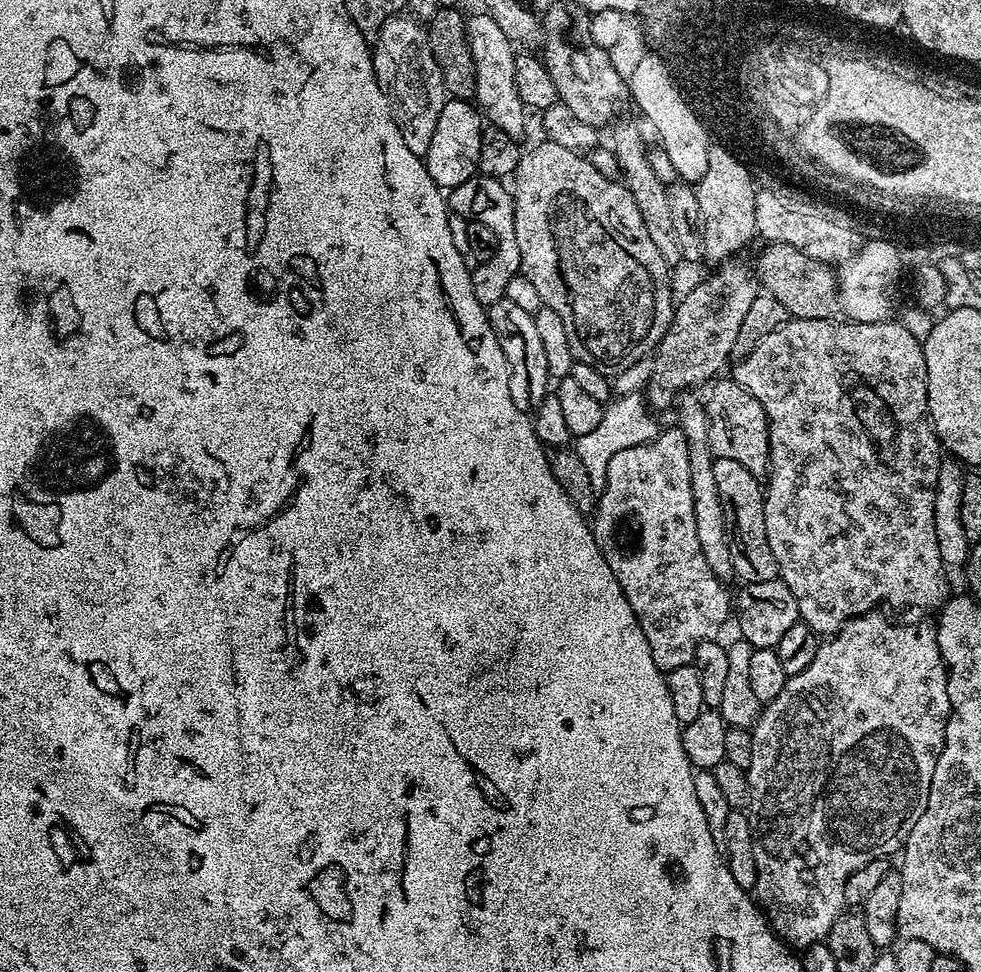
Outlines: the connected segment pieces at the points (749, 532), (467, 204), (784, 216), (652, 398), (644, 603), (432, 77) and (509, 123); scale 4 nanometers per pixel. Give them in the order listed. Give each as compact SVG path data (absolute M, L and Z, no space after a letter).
M716 458L714 482L718 485L722 510L725 512L726 534L729 536L730 555L735 575L744 584L770 582L777 579L780 567L770 550L770 538L766 538L766 514L764 513L764 488L761 477L750 474L746 466L730 458Z
M477 174L462 182L462 186L454 186L446 196L448 207L453 213L480 220L482 226L490 226L490 230L494 230L496 239L494 258L477 263L471 269L474 298L478 298L478 302L484 308L494 306L494 302L503 300L510 278L521 275L518 238L514 234L514 200L509 185L504 184L507 183L495 176Z
M792 186L788 192L764 187L757 191L755 196L757 235L769 243L794 246L807 257L827 264L848 260L862 246L859 234L846 221L840 219L836 209L800 190L803 189Z
M740 258L725 260L717 268L720 269L713 276L708 276L701 284L694 285L681 300L679 297L670 326L654 349L652 373L646 389L648 407L653 410L671 409L685 390L695 389L697 387L695 384L707 385L713 378L719 377L723 373L720 371L723 370L724 363L732 356L734 342L738 342L738 330L750 310L750 302L754 302L754 298L758 295L758 277L749 265L747 268L740 261Z
M671 426L661 431L650 442L630 446L630 450L621 450L619 454L614 454L610 458L610 466L606 470L606 482L602 491L599 493L594 515L590 520L590 527L598 546L604 555L604 561L614 570L614 578L618 578L618 586L626 594L626 602L630 602L630 610L634 610L634 618L638 618L638 626L642 626L642 634L646 634L646 642L650 642L650 654L654 658L656 665L660 667L661 672L668 673L678 666L686 666L693 663L696 659L696 651L702 642L717 639L721 634L720 627L724 623L729 623L730 613L734 608L734 600L728 596L729 585L725 581L715 576L714 571L710 570L709 563L706 562L705 555L698 544L697 527L694 520L694 498L690 498L690 450L684 437L684 431L678 426Z
M408 14L391 16L374 37L372 61L378 86L382 86L382 94L386 94L402 142L406 142L412 153L423 158L430 150L438 114L442 114L446 99L442 70L434 58L434 50L430 50L427 27Z
M485 12L467 17L465 21L467 42L470 46L471 57L475 66L474 102L483 119L494 128L519 139L521 137L518 117L525 113L524 103L518 97L518 88L514 83L514 62L516 50L513 41L499 29L498 22Z

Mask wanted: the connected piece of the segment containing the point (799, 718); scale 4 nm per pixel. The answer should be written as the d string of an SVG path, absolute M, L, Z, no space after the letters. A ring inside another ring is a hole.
M880 610L847 620L839 632L821 643L818 654L814 654L814 662L810 662L806 670L789 676L778 698L763 705L761 714L751 729L754 754L746 769L750 782L750 802L746 811L748 821L752 824L756 863L754 896L762 905L772 931L785 944L803 950L809 944L827 941L830 926L834 926L836 917L845 911L844 891L850 874L854 874L854 870L862 870L862 866L870 862L891 857L891 852L899 853L903 849L910 830L914 830L914 822L918 822L918 818L922 818L926 810L926 802L930 798L930 782L934 778L934 766L938 766L938 758L942 754L950 713L952 707L948 693L948 668L938 650L935 627L931 623L920 624L917 628L912 624L895 624L894 621L887 620Z

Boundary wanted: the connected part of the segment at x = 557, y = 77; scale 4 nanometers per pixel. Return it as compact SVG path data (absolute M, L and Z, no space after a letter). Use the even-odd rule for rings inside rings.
M579 2L552 4L542 16L542 59L560 95L559 103L597 130L617 119L616 111L629 99L625 77L612 65L609 49L598 46L590 34L592 17Z

